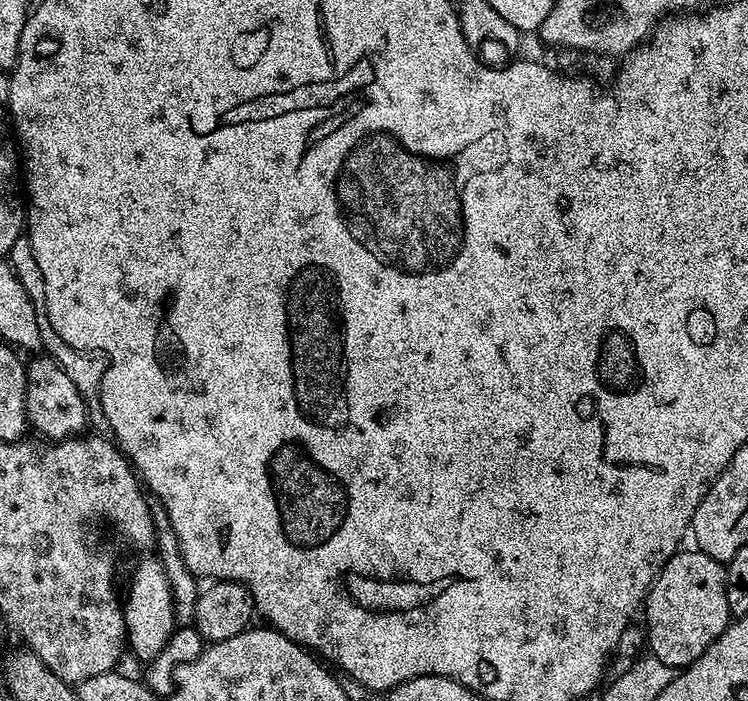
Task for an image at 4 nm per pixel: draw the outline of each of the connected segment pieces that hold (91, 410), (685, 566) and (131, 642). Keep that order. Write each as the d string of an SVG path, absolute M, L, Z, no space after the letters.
M27 235L20 236L18 242L14 242L14 246L9 250L6 259L11 264L14 274L18 274L18 282L22 282L30 302L34 302L34 314L38 314L38 334L41 345L46 349L47 355L55 358L58 366L62 366L62 370L66 370L70 382L74 382L78 394L82 394L82 398L88 407L89 425L97 433L111 433L112 427L110 422L106 422L106 414L102 410L102 402L100 401L100 387L102 386L102 378L106 374L105 361L99 355L91 352L80 352L74 346L62 342L62 338L58 338L54 326L50 326L50 318L46 314L46 286L42 282L42 270L38 270L38 261L34 258L32 243L28 240Z
M677 550L664 564L664 569L652 583L642 605L642 616L648 623L648 644L651 655L661 659L666 666L683 670L691 666L695 660L702 658L708 647L727 630L730 613L726 602L726 568L723 563L710 558L704 552Z
M159 559L144 560L132 572L132 585L128 588L128 600L123 601L126 644L141 662L153 660L165 648L178 627L176 608L172 605L174 585L166 582L166 570Z

